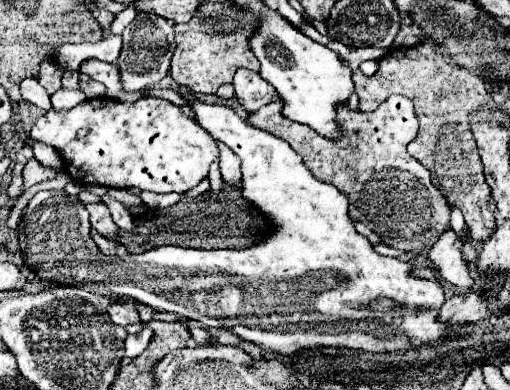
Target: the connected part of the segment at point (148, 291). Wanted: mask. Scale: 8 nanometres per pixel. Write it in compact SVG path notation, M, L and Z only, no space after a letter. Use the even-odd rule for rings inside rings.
M181 85L181 95L187 97L191 101L191 107L197 115L197 121L201 123L203 129L207 129L207 133L213 137L213 139L219 139L223 141L227 147L233 149L233 153L239 155L241 159L241 169L243 169L243 197L251 203L255 203L255 207L265 213L269 217L269 221L273 223L275 231L271 235L267 235L265 241L261 241L259 245L253 245L251 249L215 249L215 251L203 251L203 249L183 249L183 247L159 247L159 249L151 249L151 251L145 251L145 253L139 253L139 255L131 255L131 253L125 253L123 257L119 255L103 255L99 251L99 247L95 245L95 241L89 237L89 213L85 209L85 205L77 199L77 197L69 197L65 195L63 190L45 190L35 193L35 196L30 200L26 207L26 212L23 214L22 221L19 224L18 231L21 232L19 236L19 245L21 245L21 251L23 251L23 257L25 257L25 265L41 279L41 281L55 281L55 283L67 283L67 285L75 285L75 287L83 287L87 291L95 291L95 293L103 293L103 295L117 295L117 297L129 297L137 303L143 303L143 305L149 305L153 309L159 309L159 311L169 311L169 313L177 313L181 317L187 317L187 319L195 319L195 321L201 321L205 327L223 327L223 329L229 329L231 333L239 335L241 339L253 343L253 345L259 345L263 349L269 349L273 351L275 355L285 355L285 357L293 357L297 353L303 353L303 351L309 351L309 349L317 349L317 347L345 347L345 349L359 349L359 351L371 351L371 353L393 353L393 351L409 351L409 349L419 349L423 345L441 345L441 343L449 343L451 339L457 339L451 331L451 325L449 323L441 323L437 321L437 315L445 303L445 293L443 293L443 287L435 281L429 281L429 279L421 279L421 277L415 277L411 273L411 263L407 261L401 261L397 257L383 257L379 255L373 245L369 243L367 237L359 235L355 231L355 219L349 217L349 199L337 191L335 185L327 185L327 183L321 183L317 181L311 171L303 165L299 153L295 153L291 149L291 145L287 145L287 141L271 135L271 133L265 133L263 129L257 129L257 127L251 127L247 121L243 121L233 107L227 107L227 105L207 105L207 103L201 103L197 101L195 97L191 97L191 91L187 87ZM377 297L387 297L391 301L397 301L401 307L399 307L399 313L397 311L371 311L367 309L367 301L373 301Z

